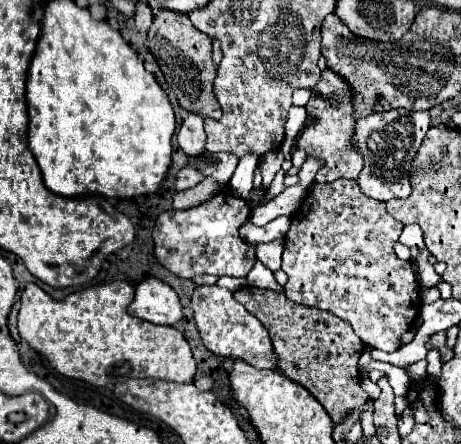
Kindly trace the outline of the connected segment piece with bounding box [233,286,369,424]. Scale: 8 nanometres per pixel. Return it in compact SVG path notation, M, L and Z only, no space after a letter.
M245 286L237 290L233 296L269 330L279 360L277 370L305 386L327 410L333 424L343 422L347 414L351 414L369 398L359 384L361 376L357 368L357 360L363 354L363 342L353 332L351 324L347 324L331 312L295 304L283 292L275 290Z

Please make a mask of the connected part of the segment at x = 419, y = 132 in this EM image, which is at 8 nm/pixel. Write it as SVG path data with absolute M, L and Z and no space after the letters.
M403 108L389 110L389 112L373 112L359 120L355 128L355 142L357 148L363 152L365 166L357 178L359 188L375 200L387 202L393 198L407 198L411 194L409 186L409 172L411 160L425 138L425 132L431 126L429 112L407 112Z

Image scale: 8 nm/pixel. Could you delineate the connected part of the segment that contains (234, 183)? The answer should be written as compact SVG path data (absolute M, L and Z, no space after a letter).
M243 156L237 164L237 170L229 182L231 190L235 196L239 198L247 198L249 192L253 190L253 176L255 176L255 170L259 166L259 158L257 156Z

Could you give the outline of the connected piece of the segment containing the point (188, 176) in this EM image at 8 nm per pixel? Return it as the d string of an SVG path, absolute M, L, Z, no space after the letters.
M185 166L179 170L177 180L175 180L175 190L187 190L197 186L203 180L203 176L199 176L199 172L193 166Z

